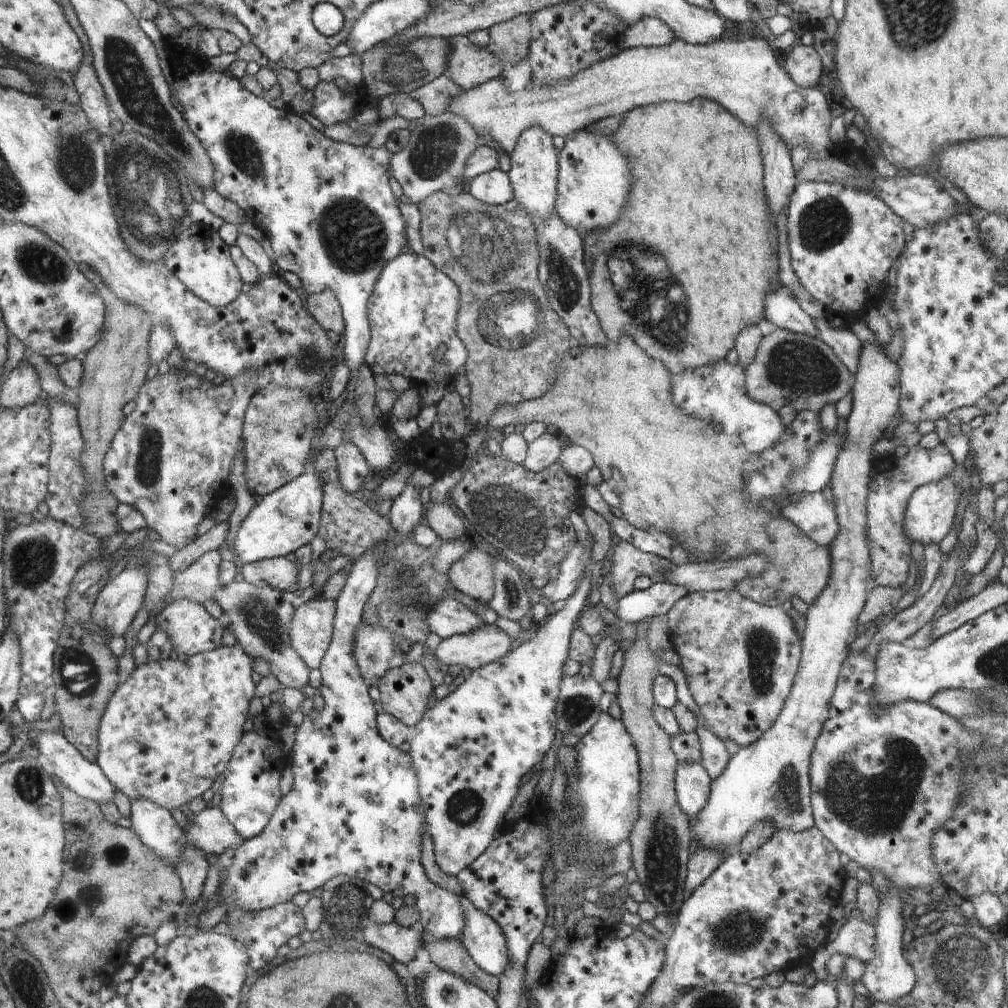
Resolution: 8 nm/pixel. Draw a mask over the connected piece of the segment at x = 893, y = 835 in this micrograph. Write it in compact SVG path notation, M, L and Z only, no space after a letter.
M866 650L851 652L849 661L841 667L840 681L837 683L836 692L833 694L832 709L829 713L829 721L826 722L824 731L820 740L816 743L816 749L812 755L812 769L809 771L812 780L812 810L816 819L816 828L821 831L833 846L837 848L841 854L847 854L850 861L856 862L858 867L865 868L867 871L876 870L888 879L890 883L890 893L880 902L879 910L875 922L872 926L876 931L876 945L873 950L873 958L865 964L865 972L862 976L862 984L870 992L871 1000L882 1003L897 1004L898 1000L906 997L912 992L912 988L916 988L917 978L916 972L913 970L912 964L905 959L904 946L902 945L902 937L904 931L903 920L903 902L899 895L903 891L915 891L920 889L928 889L935 885L942 884L943 877L938 871L936 856L933 855L933 838L939 829L945 826L945 823L953 818L957 808L960 807L969 796L969 786L964 780L966 774L966 755L980 755L983 752L985 744L984 738L978 731L974 731L965 726L962 721L954 719L952 716L945 714L944 711L937 710L929 703L920 703L917 701L903 701L888 707L878 707L873 702L873 682L876 680L876 658L865 654Z

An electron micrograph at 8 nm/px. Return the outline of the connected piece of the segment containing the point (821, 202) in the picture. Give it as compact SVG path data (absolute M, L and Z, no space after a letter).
M822 180L807 181L796 184L796 189L793 195L789 198L788 206L788 239L790 242L790 255L792 256L792 268L796 277L799 279L801 286L819 303L824 306L824 309L831 315L839 315L846 317L849 314L856 314L862 312L866 308L878 306L884 299L884 286L886 286L886 278L890 274L890 268L894 264L894 260L898 258L898 254L902 252L904 247L904 230L902 230L902 218L896 212L892 212L892 208L884 202L884 200L877 198L876 195L862 189L861 187L852 187L841 185L840 183L828 183Z

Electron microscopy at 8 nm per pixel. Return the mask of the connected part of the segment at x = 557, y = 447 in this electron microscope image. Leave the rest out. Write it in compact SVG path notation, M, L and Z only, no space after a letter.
M544 433L527 446L527 454L521 465L526 471L534 473L549 468L557 461L562 452L561 443L557 436Z

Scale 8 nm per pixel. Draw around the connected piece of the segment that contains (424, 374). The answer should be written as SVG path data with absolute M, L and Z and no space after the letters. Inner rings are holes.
M410 250L400 257L394 258L382 270L381 280L371 299L369 322L371 324L372 340L369 342L368 353L365 355L365 366L375 375L398 374L409 379L414 385L439 381L444 376L452 383L456 372L464 368L468 361L465 344L457 335L457 314L460 309L460 288L448 275L437 270L423 255L417 255ZM446 348L442 359L437 358L437 350Z

